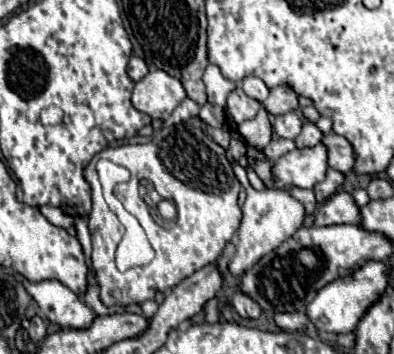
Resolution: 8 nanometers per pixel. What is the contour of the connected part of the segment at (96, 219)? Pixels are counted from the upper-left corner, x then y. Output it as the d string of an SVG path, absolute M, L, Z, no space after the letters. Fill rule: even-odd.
M198 121L164 127L148 143L128 143L114 149L108 147L100 151L98 157L110 159L112 163L130 169L130 181L116 183L115 197L120 199L124 211L130 211L130 215L134 215L140 221L140 225L146 231L146 239L150 239L156 251L152 263L132 267L120 273L114 263L114 251L126 229L106 207L102 189L92 187L92 209L88 213L88 231L92 237L92 269L100 287L100 299L106 307L126 307L130 303L142 305L146 299L154 299L156 291L176 287L176 283L180 283L194 271L214 263L216 257L222 253L226 241L230 241L238 233L242 219L242 211L238 207L240 181L232 173L224 149L204 133ZM142 179L152 179L156 191L164 199L172 199L176 203L176 223L161 225L158 220L153 219L149 211L143 212L143 208L146 209L148 206L139 193L139 183Z

